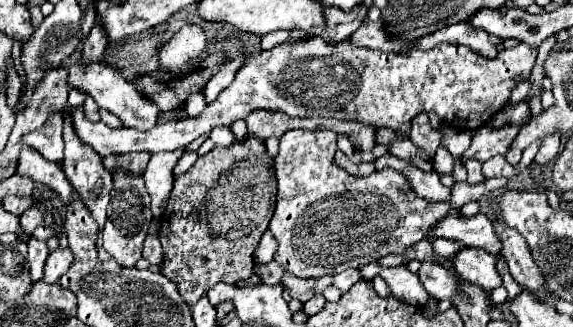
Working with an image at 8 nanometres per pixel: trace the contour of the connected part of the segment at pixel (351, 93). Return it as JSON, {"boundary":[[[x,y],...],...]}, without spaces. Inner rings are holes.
{"boundary":[[[309,37],[301,41],[285,41],[275,49],[247,57],[233,83],[197,117],[169,121],[151,131],[135,131],[127,127],[111,129],[101,121],[91,123],[79,105],[71,109],[71,121],[75,135],[99,155],[175,151],[209,133],[213,127],[231,127],[235,121],[247,119],[249,113],[261,109],[283,111],[289,117],[333,117],[389,129],[409,123],[419,113],[433,111],[447,127],[475,131],[507,105],[513,87],[529,77],[535,57],[537,51],[531,51],[525,43],[519,43],[513,49],[499,49],[497,57],[489,59],[471,47],[451,43],[439,43],[439,47],[429,51],[385,53],[357,47],[351,39],[325,43],[321,37]]]}

